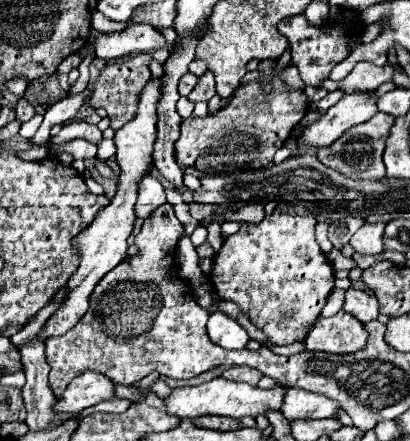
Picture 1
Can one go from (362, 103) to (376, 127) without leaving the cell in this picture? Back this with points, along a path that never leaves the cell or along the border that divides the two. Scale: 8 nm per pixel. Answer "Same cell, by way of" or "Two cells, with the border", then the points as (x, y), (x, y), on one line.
Two cells, with the border (316, 151), (319, 148), (331, 146), (349, 128), (370, 120), (378, 111)

